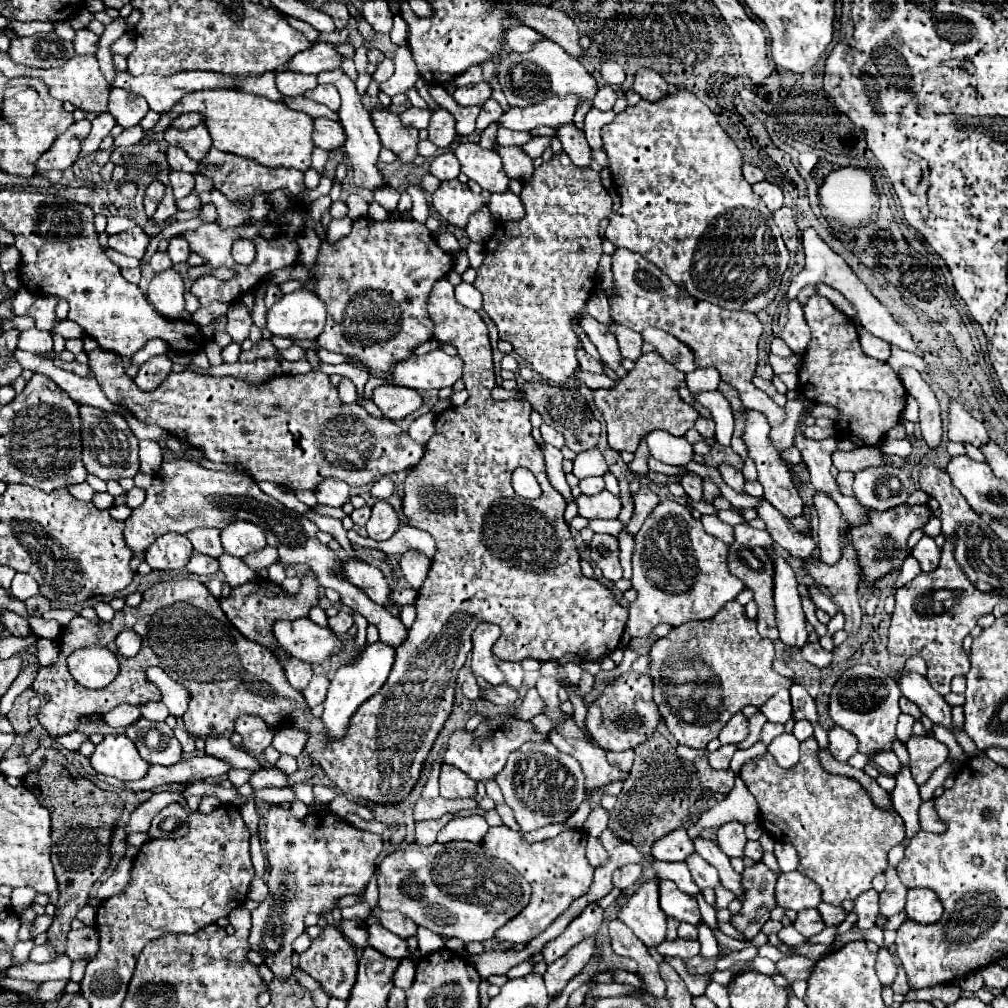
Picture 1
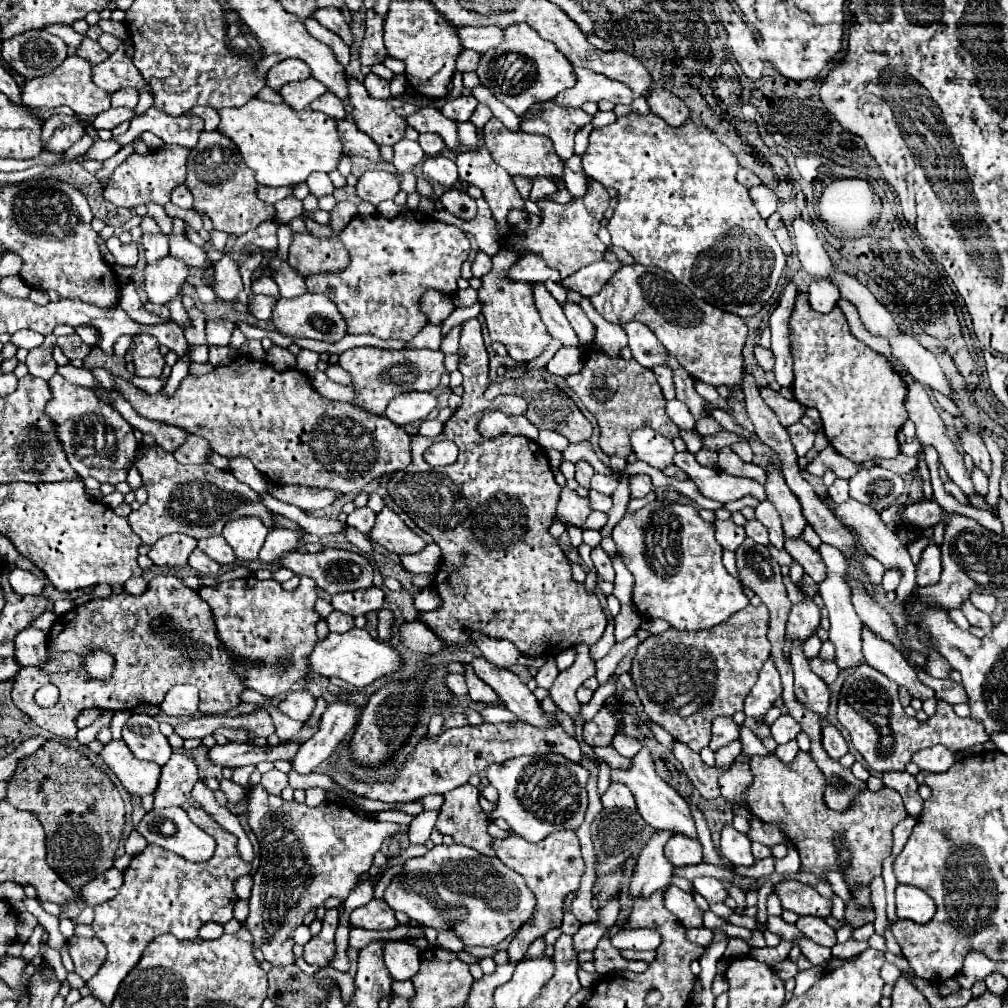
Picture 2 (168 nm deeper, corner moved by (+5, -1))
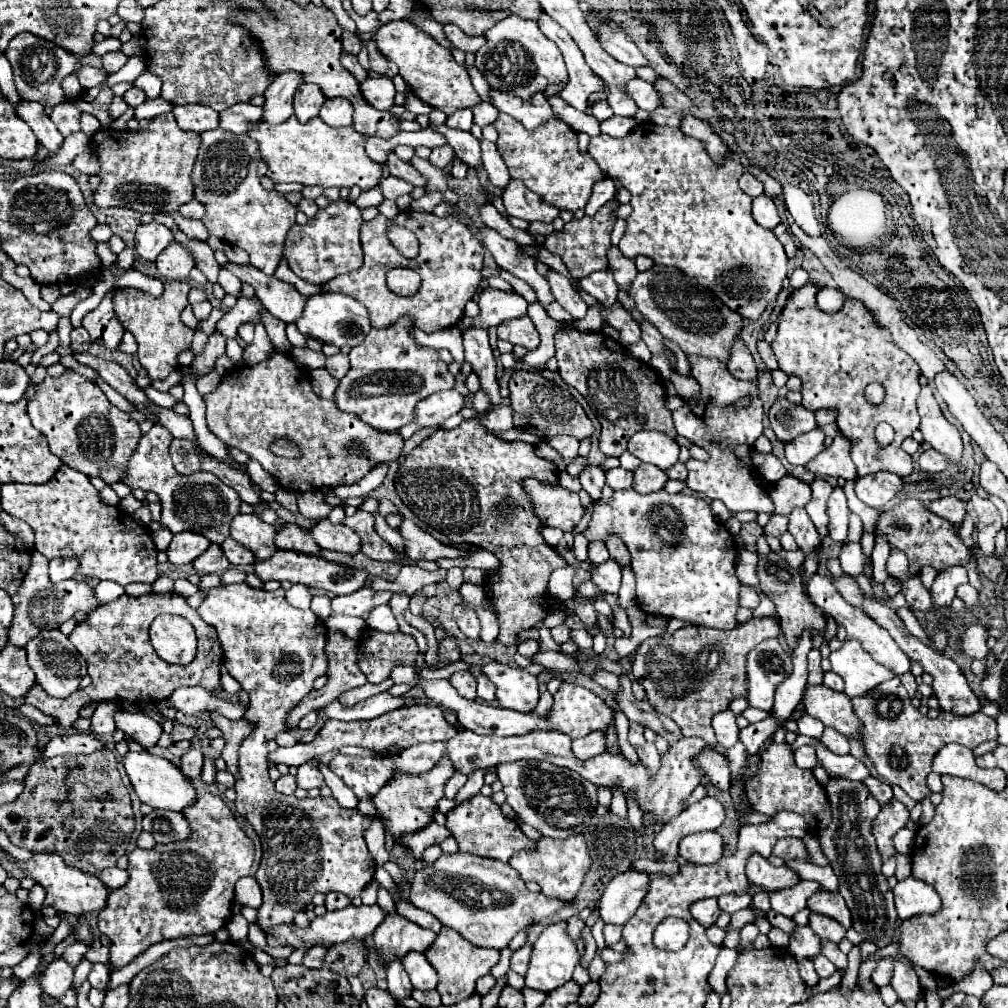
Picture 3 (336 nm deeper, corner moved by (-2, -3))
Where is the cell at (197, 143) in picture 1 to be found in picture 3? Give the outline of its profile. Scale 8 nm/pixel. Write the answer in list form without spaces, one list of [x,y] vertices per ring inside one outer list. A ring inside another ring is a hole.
[[[185,104],[185,106],[175,106],[173,114],[177,118],[177,124],[183,130],[191,130],[191,132],[205,132],[205,130],[213,130],[219,126],[219,112],[215,112],[209,106],[201,106],[201,104]]]

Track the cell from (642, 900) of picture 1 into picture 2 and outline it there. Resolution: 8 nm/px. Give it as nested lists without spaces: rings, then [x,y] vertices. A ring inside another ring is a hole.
[[[670,830],[656,832],[638,856],[638,866],[630,878],[630,900],[652,896],[652,892],[668,888],[672,880],[672,864],[664,858],[664,844],[670,840]]]

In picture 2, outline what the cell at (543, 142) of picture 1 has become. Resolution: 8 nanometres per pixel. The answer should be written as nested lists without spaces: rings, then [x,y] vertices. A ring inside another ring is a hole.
[[[492,118],[486,126],[484,126],[484,142],[486,148],[490,150],[494,162],[502,168],[506,168],[508,174],[516,176],[526,176],[526,178],[536,178],[536,176],[562,176],[562,168],[564,162],[558,160],[554,146],[550,144],[548,136],[536,136],[536,134],[526,134],[526,132],[510,132],[504,124],[500,124],[498,118]]]

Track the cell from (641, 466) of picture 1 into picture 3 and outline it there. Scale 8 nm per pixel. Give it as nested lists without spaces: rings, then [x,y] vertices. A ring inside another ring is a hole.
[[[609,538],[609,542],[605,542],[607,548],[609,548],[609,554],[611,558],[621,566],[621,568],[627,568],[631,564],[631,558],[629,558],[629,552],[625,550],[625,544],[621,542],[621,538]]]

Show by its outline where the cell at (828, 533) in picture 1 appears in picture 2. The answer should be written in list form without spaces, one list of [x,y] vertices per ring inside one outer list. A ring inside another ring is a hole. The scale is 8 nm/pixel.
[[[820,544],[818,552],[822,554],[822,560],[826,564],[826,580],[822,580],[818,584],[818,592],[824,600],[824,606],[828,610],[828,618],[830,618],[830,640],[836,646],[836,664],[840,668],[850,668],[856,666],[860,662],[864,662],[862,656],[862,622],[858,618],[858,614],[854,612],[854,606],[850,602],[850,586],[846,582],[846,574],[848,574],[848,566],[846,560],[842,556],[842,552],[830,544]]]

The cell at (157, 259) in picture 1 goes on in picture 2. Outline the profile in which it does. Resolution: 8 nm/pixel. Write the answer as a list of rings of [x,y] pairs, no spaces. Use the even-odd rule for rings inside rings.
[[[142,236],[142,246],[144,246],[144,256],[148,262],[156,262],[164,256],[168,256],[168,240],[166,236]]]

